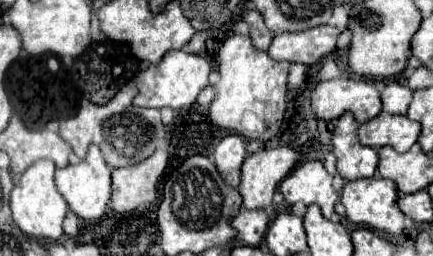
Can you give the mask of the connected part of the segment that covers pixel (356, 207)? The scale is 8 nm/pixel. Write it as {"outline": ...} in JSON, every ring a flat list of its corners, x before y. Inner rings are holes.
{"outline":[[381,176,351,180,343,186,343,192,341,192,341,204,345,206,347,220,369,226,369,228,379,228,379,230,385,230,391,234,401,234,403,222,405,222,405,214,401,214,397,200,399,200,397,186,393,184,393,180,385,180]]}

